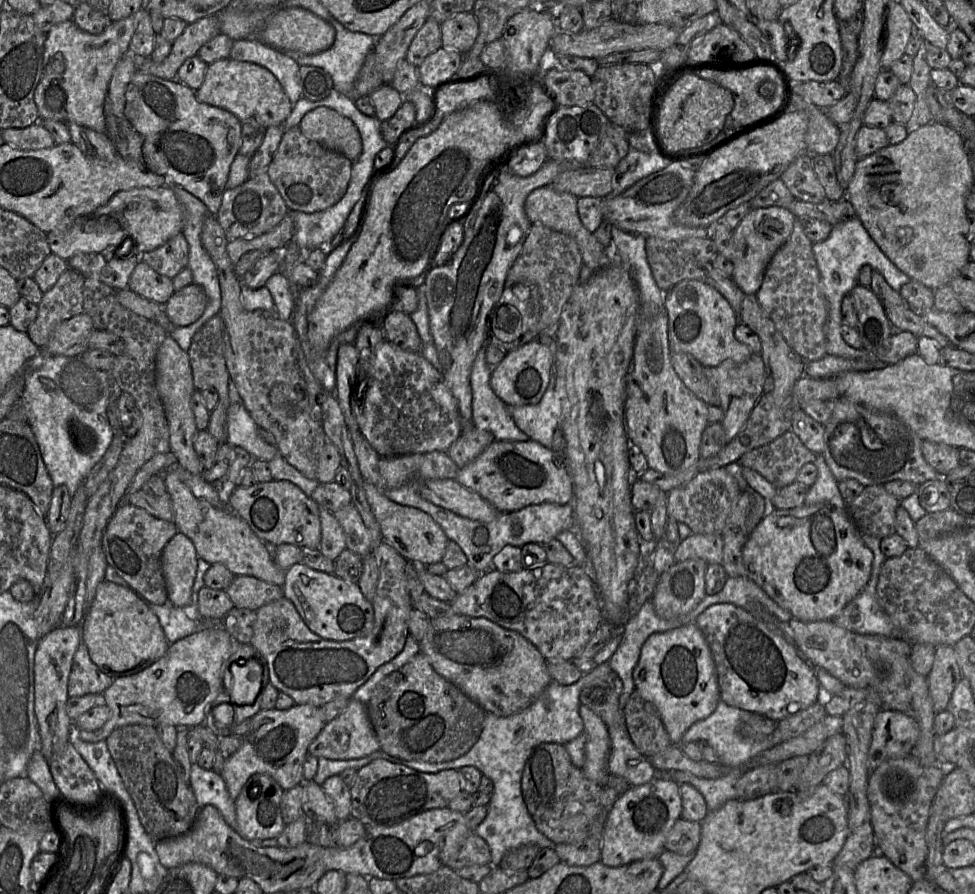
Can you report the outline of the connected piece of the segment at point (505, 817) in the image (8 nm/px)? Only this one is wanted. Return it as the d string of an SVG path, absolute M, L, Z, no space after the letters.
M608 662L602 663L594 670L584 675L574 684L562 685L552 680L542 694L523 711L500 717L487 713L484 727L478 741L465 755L448 762L427 763L402 760L388 755L381 750L364 758L352 760L330 760L319 758L318 770L314 781L322 785L326 779L338 775L346 769L358 771L375 759L385 760L403 765L423 773L438 773L444 770L459 770L466 766L476 767L481 773L490 778L494 789L488 804L488 813L482 823L476 828L475 834L483 838L489 846L492 867L500 864L504 855L511 849L526 844L536 844L541 849L554 848L555 844L541 834L535 826L522 797L521 777L525 762L532 750L541 743L557 743L565 745L583 733L584 723L579 714L580 693L591 685L608 687L607 679L614 671Z

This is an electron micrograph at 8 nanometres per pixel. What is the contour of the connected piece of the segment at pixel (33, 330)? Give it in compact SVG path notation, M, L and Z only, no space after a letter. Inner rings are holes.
M68 268L52 288L43 293L38 313L26 331L40 349L48 342L53 330L61 322L83 313L83 285L85 276Z

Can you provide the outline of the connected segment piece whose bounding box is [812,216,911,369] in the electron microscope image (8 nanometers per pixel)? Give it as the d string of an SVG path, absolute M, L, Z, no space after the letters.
M856 216L834 225L829 237L822 242L813 243L812 250L820 272L820 290L825 297L828 307L828 318L825 324L827 354L847 359L875 360L873 369L885 368L888 365L878 361L874 354L864 349L855 349L848 345L842 338L842 300L855 286L859 285L858 275L861 267L864 265L869 265L879 272L886 282L898 292L905 284L910 282L911 279L899 270L882 252L863 226L861 220Z

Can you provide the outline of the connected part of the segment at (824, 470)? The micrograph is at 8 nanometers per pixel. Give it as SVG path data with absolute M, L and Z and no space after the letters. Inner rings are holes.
M818 455L814 464L818 469L818 476L808 489L804 504L831 503L836 507L845 508L846 502L839 491L838 482L825 463L823 456Z

